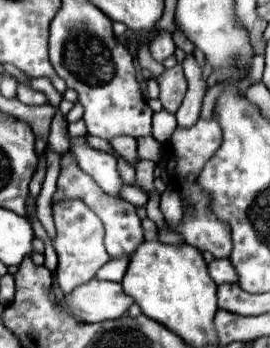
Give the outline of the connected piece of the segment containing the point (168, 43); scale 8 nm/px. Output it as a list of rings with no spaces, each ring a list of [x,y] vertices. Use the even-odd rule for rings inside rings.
[[[161,31],[161,35],[149,45],[149,51],[151,51],[151,57],[157,63],[163,63],[167,57],[173,55],[175,43],[173,43],[173,39],[171,39],[171,35],[167,31]]]

